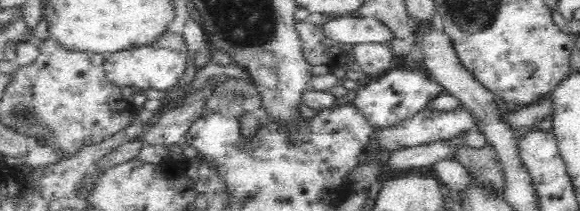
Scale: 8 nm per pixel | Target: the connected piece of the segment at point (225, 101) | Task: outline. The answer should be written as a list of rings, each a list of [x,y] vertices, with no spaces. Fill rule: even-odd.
[[[226,77],[226,80],[216,84],[214,96],[208,98],[204,108],[239,118],[244,112],[260,113],[262,95],[248,79]]]

